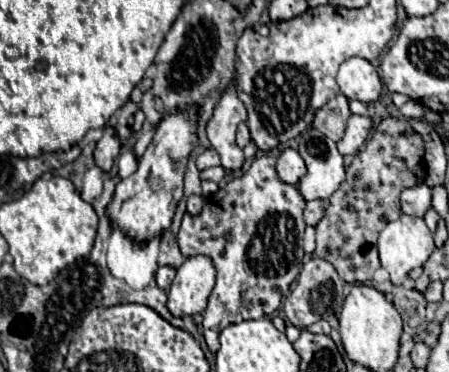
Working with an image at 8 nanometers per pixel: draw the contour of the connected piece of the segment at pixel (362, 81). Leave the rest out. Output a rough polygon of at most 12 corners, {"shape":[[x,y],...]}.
{"shape":[[361,57],[343,61],[337,83],[347,99],[377,101],[377,69]]}

